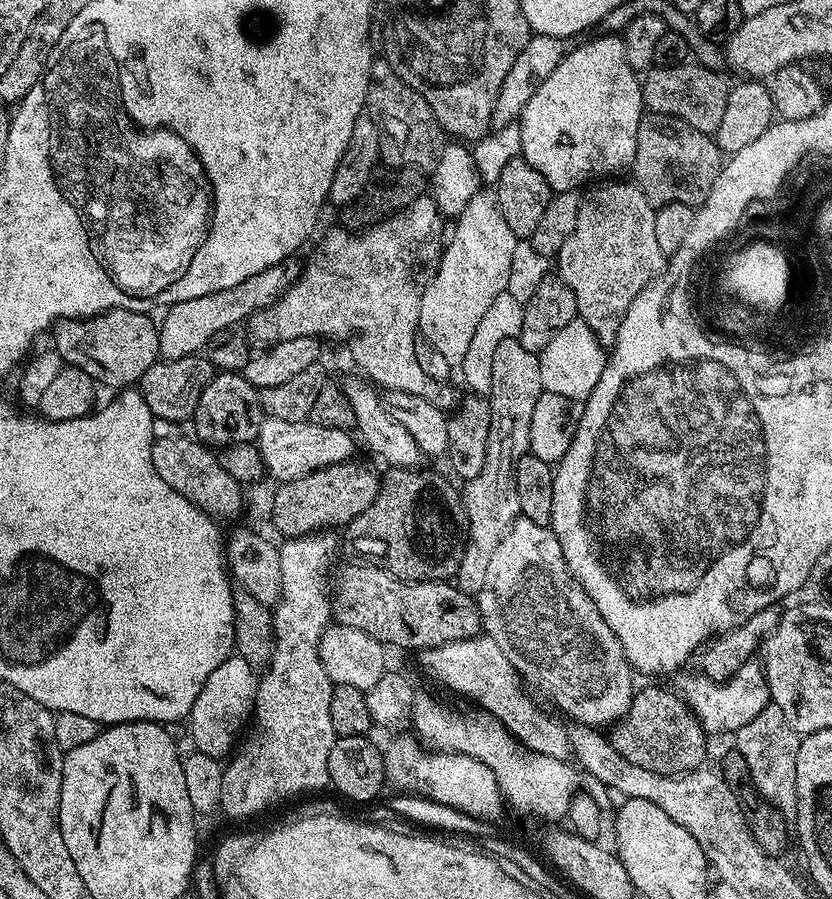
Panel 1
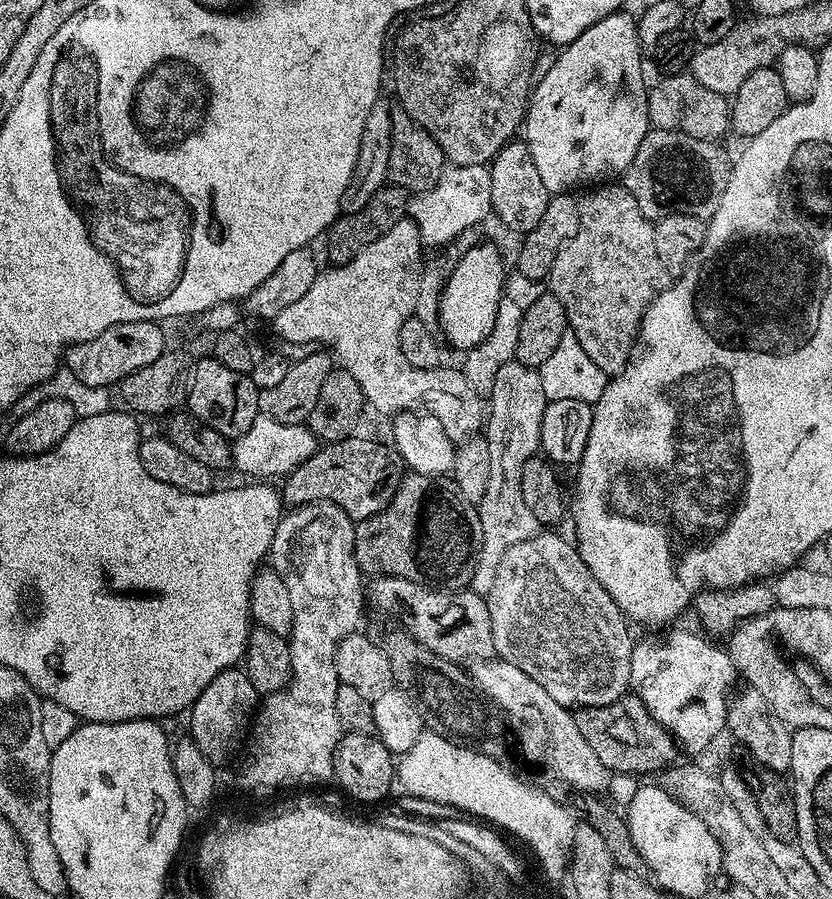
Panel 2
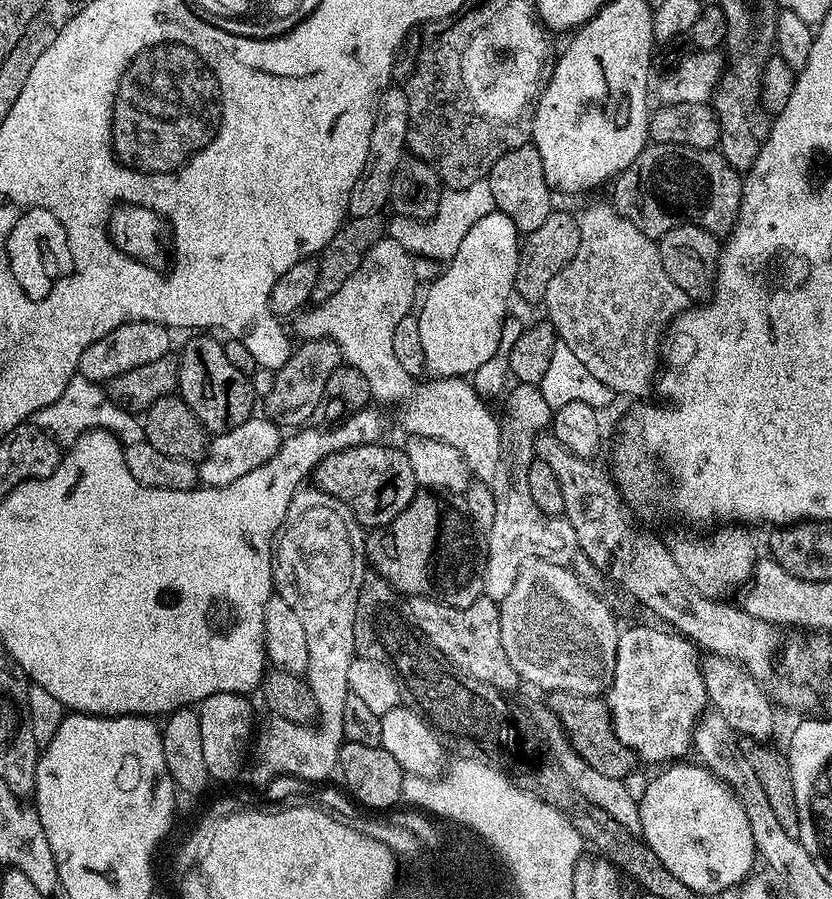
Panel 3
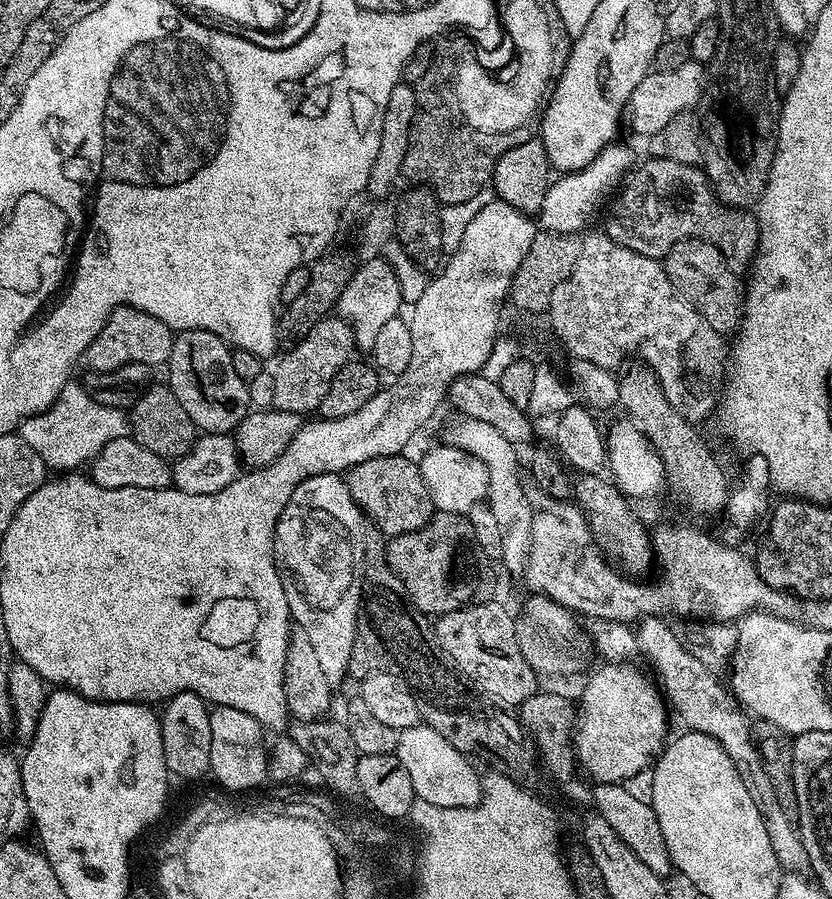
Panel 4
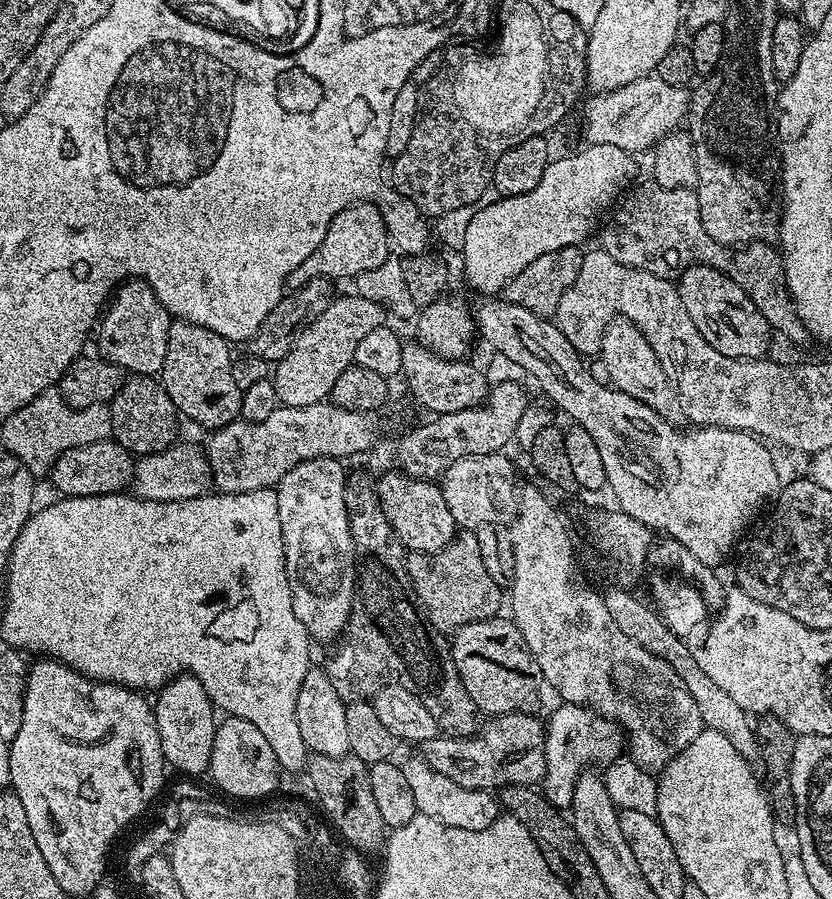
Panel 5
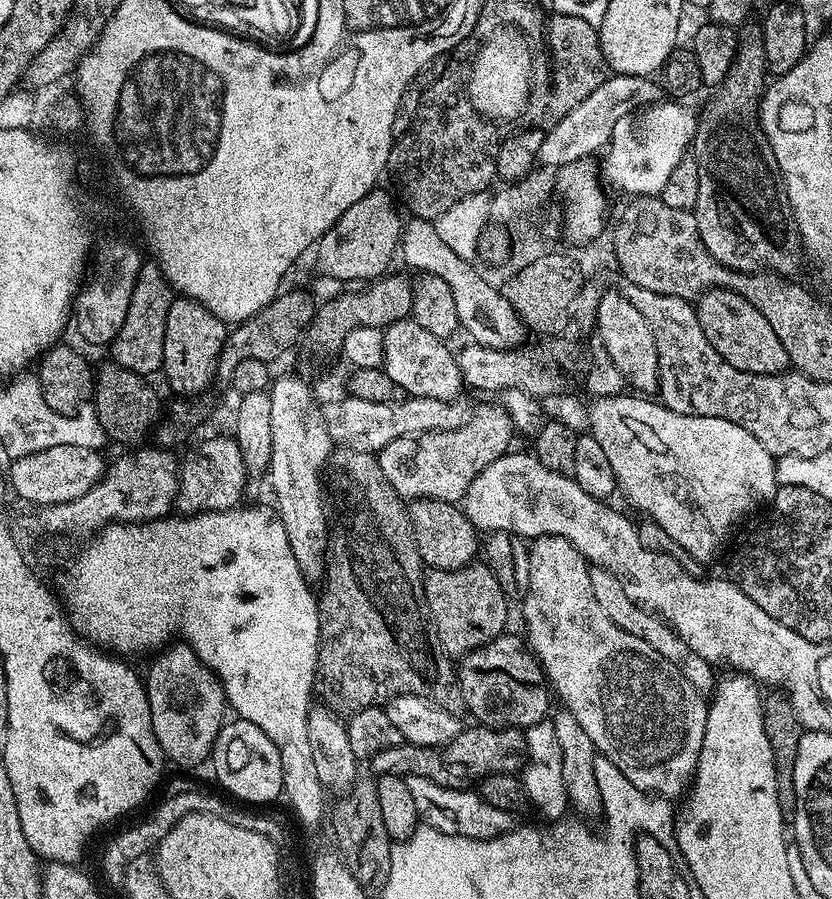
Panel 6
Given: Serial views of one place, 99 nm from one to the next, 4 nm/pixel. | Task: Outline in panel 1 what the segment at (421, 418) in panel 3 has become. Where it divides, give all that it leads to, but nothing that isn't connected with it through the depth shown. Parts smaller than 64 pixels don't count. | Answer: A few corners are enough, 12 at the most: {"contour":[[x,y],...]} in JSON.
{"contour":[[420,194],[335,226],[246,321],[260,346],[333,336],[373,385],[457,407],[414,358],[446,243]]}

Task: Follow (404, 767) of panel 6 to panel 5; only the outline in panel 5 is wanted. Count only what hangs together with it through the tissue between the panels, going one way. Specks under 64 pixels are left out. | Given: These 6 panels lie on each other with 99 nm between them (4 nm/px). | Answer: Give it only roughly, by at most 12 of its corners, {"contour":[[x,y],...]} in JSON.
{"contour":[[489,719],[419,755],[463,788],[544,778],[543,719]]}

